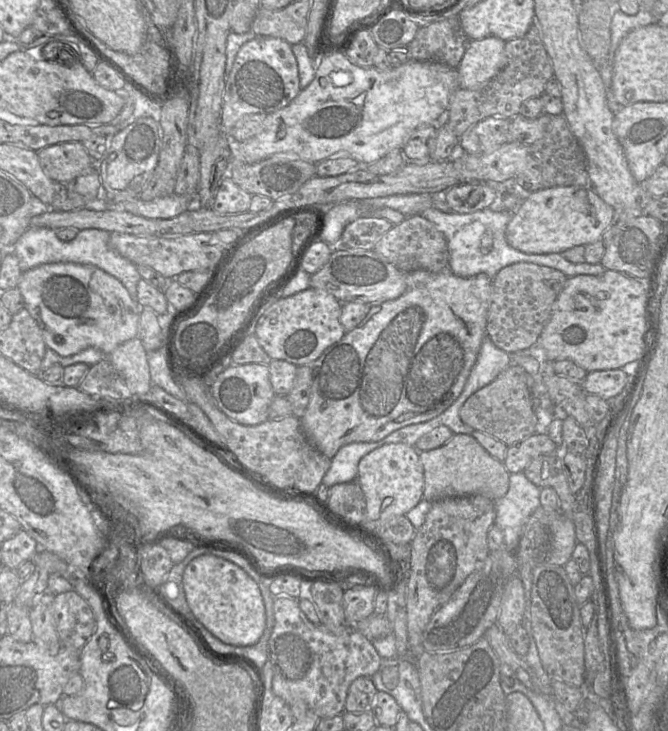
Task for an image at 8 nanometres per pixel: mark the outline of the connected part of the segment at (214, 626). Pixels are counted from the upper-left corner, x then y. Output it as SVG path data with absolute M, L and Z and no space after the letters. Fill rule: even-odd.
M212 554L201 555L186 566L182 585L190 610L217 639L240 647L259 641L266 627L265 605L258 584L242 568Z

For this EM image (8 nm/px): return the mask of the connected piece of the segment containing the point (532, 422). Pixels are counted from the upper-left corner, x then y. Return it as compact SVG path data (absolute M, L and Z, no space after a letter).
M511 364L491 383L474 392L460 409L463 423L486 433L507 446L516 444L536 432L538 418L533 411L530 374L521 366Z

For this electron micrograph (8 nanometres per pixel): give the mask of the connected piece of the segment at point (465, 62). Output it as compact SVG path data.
M487 37L469 41L457 67L459 88L478 90L506 64L505 41Z

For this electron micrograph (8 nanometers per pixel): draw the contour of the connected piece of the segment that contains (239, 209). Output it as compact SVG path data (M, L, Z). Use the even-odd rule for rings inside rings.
M226 176L212 201L211 209L218 214L237 214L249 211L252 195Z

